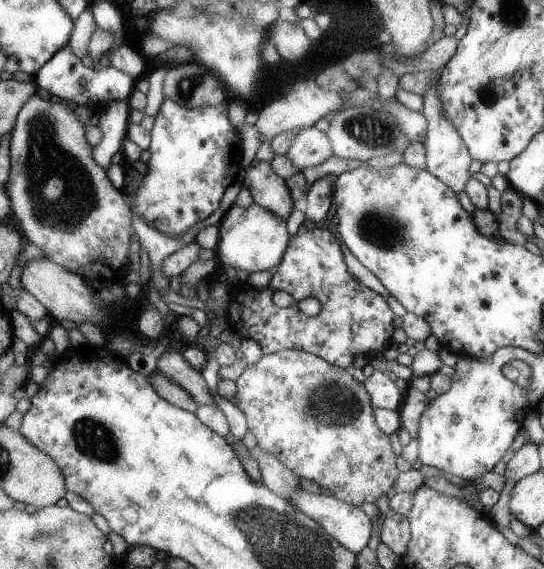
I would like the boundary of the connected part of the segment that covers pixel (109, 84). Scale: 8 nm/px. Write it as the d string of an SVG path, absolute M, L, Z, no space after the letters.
M66 46L50 59L49 63L41 67L37 75L33 76L37 89L47 91L52 99L61 101L73 107L88 107L90 111L101 112L113 102L128 99L134 90L135 79L125 72L108 67L84 67L80 58L73 53L73 49Z

